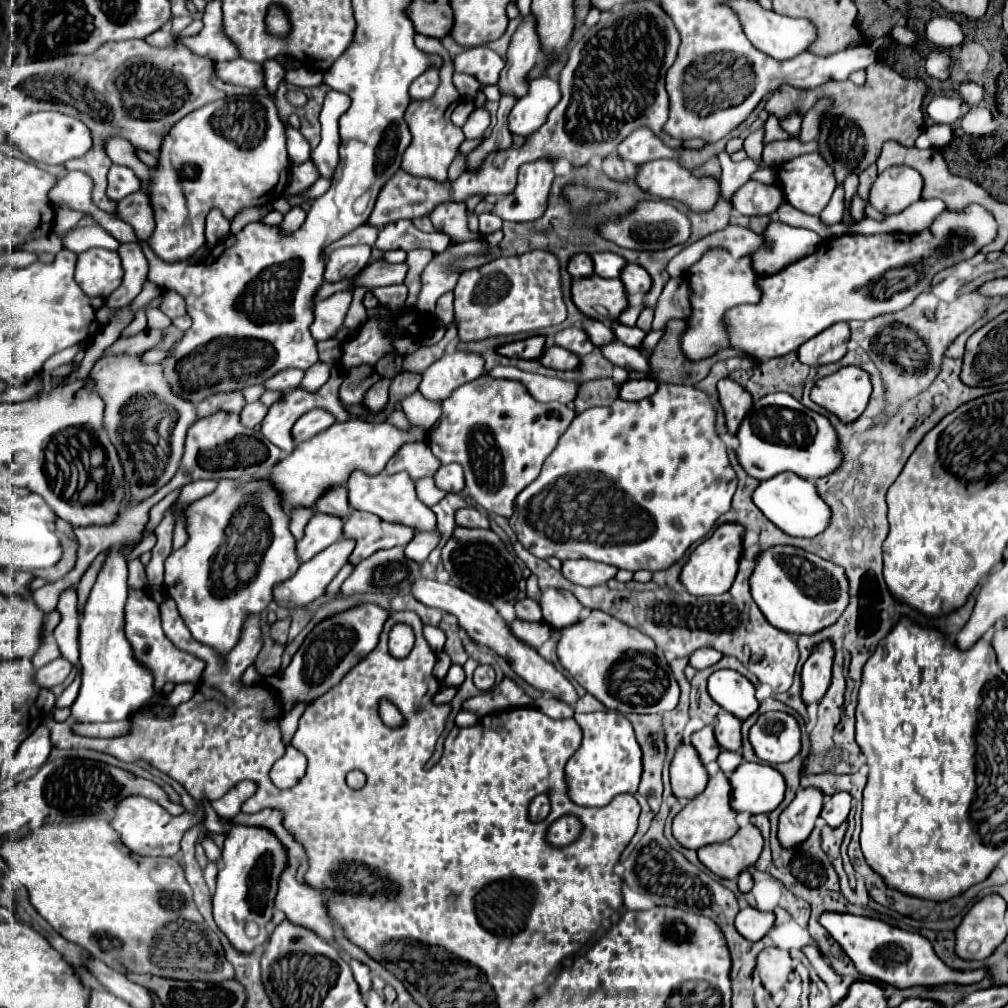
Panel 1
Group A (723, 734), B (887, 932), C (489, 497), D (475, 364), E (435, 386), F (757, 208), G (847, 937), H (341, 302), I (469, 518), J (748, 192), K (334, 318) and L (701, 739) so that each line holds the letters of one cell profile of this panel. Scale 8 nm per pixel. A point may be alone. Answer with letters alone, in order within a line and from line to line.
A
B G
C
D E
F J
H K
I
L

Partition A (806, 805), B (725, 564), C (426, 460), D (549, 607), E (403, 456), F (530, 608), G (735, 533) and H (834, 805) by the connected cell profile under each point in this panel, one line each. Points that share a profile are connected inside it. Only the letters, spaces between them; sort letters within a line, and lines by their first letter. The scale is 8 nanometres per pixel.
A
B G
C E
D
F
H

